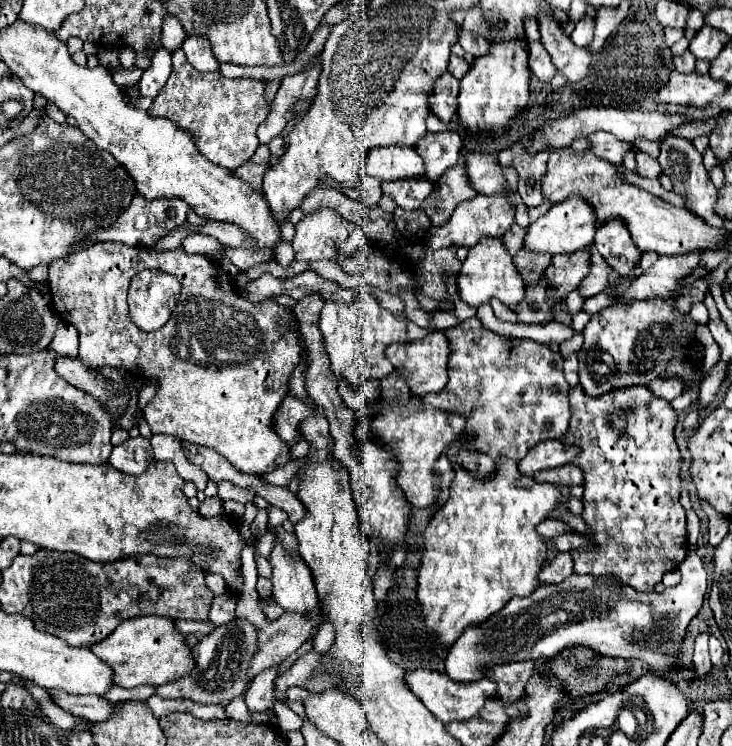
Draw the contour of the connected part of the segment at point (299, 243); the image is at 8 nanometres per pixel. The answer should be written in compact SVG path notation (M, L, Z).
M320 206L318 210L306 214L296 224L296 234L292 238L292 248L296 252L298 262L310 262L310 260L334 260L336 248L342 250L346 256L352 256L362 246L366 246L366 236L360 228L350 224L346 218L342 218L336 210L328 206Z

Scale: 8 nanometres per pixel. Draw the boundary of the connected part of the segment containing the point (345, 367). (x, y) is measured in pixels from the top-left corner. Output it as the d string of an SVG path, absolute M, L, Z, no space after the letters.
M360 292L360 296L346 304L346 302L326 302L322 312L320 312L320 330L324 334L324 346L326 346L326 352L330 356L330 368L334 374L340 374L348 380L348 384L358 390L364 382L368 380L380 380L382 376L390 374L392 372L392 364L386 360L386 348L392 344L392 342L404 342L406 340L406 312L390 312L386 308L380 306L380 300L374 296L374 294L368 294L368 292Z

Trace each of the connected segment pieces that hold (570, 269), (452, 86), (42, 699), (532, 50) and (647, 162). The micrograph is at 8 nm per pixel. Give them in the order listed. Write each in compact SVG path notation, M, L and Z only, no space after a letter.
M590 248L588 250L576 250L572 254L556 254L552 256L550 266L544 270L546 278L550 280L550 286L556 288L554 300L562 300L580 286L584 276L590 272Z
M444 72L438 80L436 80L436 88L434 88L434 98L430 100L430 108L432 112L444 122L448 124L452 120L452 116L456 114L458 108L458 80Z
M28 682L26 686L28 686L30 694L36 698L36 702L40 704L42 714L44 714L44 716L48 716L48 718L50 718L50 722L52 722L56 728L60 728L60 730L68 730L68 728L72 728L72 726L80 720L80 718L76 718L76 716L72 716L72 714L64 712L60 706L52 704L52 702L50 702L50 698L46 696L46 690L44 690L44 688L36 686L34 682Z
M530 42L528 44L528 66L530 72L540 80L540 82L550 82L556 74L556 68L552 66L548 52L544 50L544 46L540 42Z
M636 152L636 172L644 178L658 178L662 174L662 168L656 158L650 158L644 152Z

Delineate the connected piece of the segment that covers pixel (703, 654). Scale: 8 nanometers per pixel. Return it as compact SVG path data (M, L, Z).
M700 632L696 636L696 646L694 646L694 666L700 674L700 678L704 678L704 674L708 674L708 670L712 668L710 656L708 656L708 632Z

